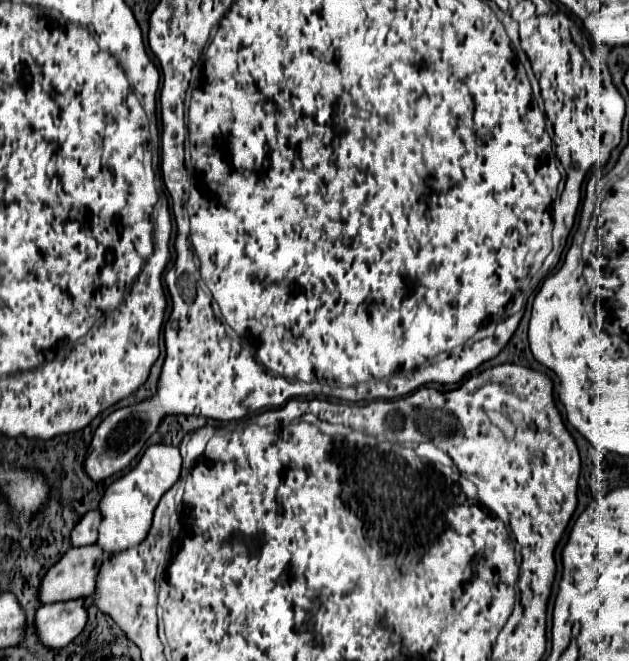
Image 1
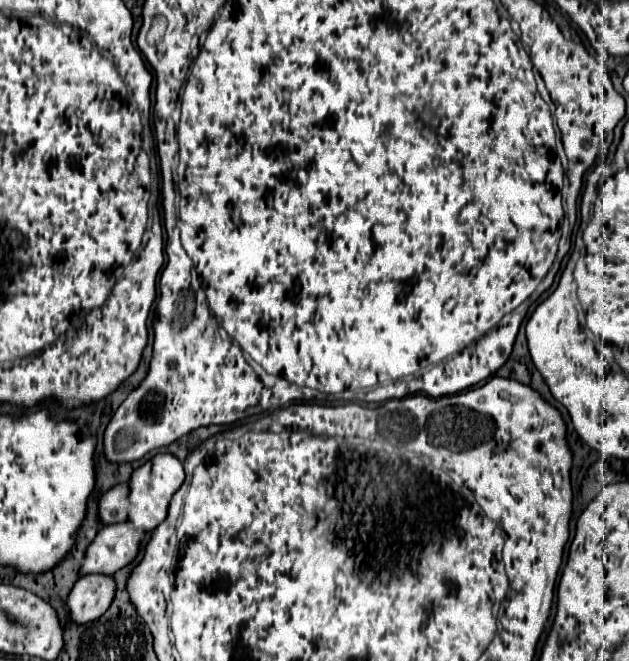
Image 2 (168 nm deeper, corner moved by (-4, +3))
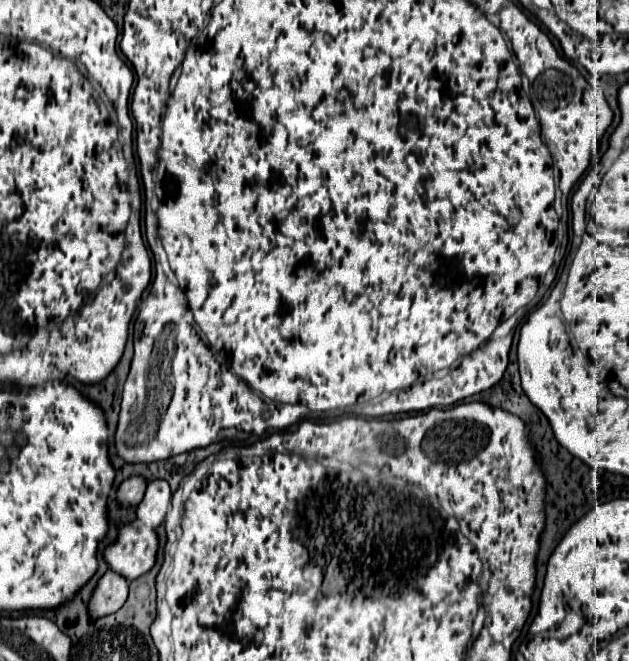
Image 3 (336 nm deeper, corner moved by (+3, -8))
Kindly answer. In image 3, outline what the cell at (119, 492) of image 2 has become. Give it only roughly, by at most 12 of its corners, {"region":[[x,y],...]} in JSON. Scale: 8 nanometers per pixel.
{"region":[[125,479],[113,495],[121,507],[133,507],[143,499],[145,479]]}

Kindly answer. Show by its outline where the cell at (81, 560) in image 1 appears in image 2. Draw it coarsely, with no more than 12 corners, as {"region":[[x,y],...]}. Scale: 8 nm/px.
{"region":[[106,524],[80,574],[114,574],[134,562],[144,532]]}

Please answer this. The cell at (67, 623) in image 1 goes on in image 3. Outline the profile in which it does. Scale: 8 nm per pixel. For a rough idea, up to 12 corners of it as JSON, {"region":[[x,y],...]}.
{"region":[[107,571],[93,589],[89,615],[99,619],[123,607],[127,579]]}

